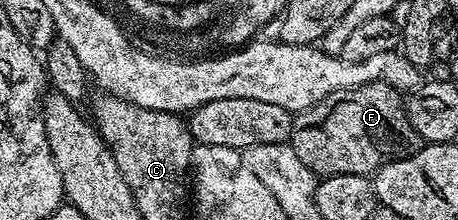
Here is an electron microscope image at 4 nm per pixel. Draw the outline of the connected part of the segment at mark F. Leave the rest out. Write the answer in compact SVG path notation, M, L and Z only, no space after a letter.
M371 82L355 86L351 90L339 90L323 98L315 106L296 113L287 142L295 150L299 162L303 162L303 166L307 166L321 178L339 174L372 177L373 173L387 162L407 158L423 146L421 136L413 129L409 115L405 112L402 93L383 82Z

